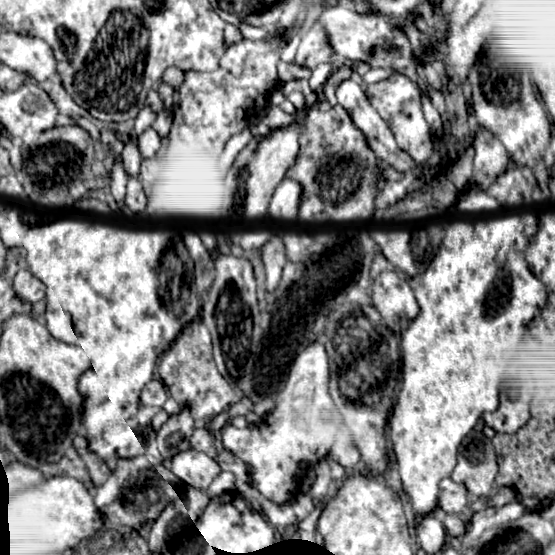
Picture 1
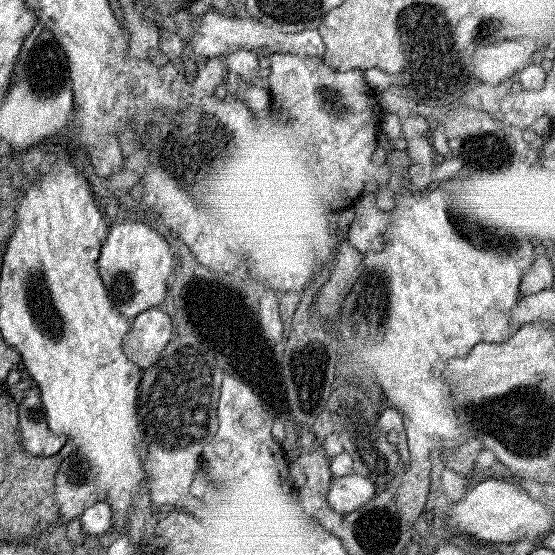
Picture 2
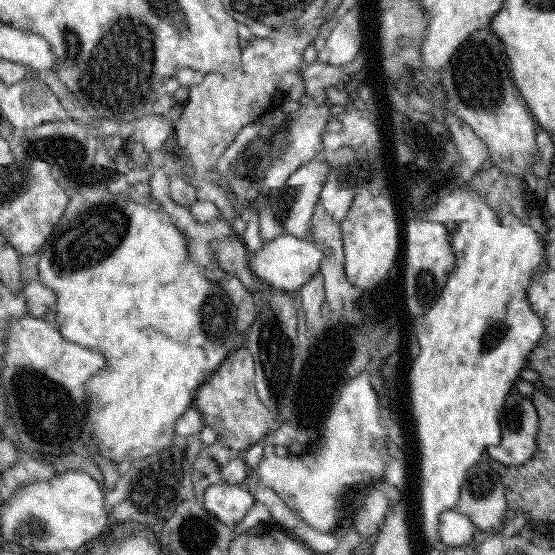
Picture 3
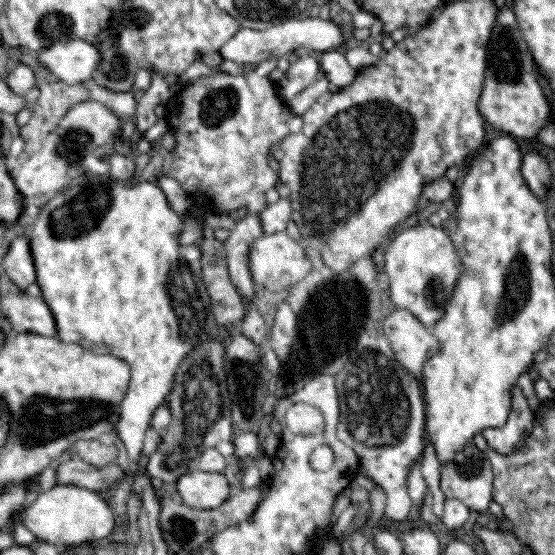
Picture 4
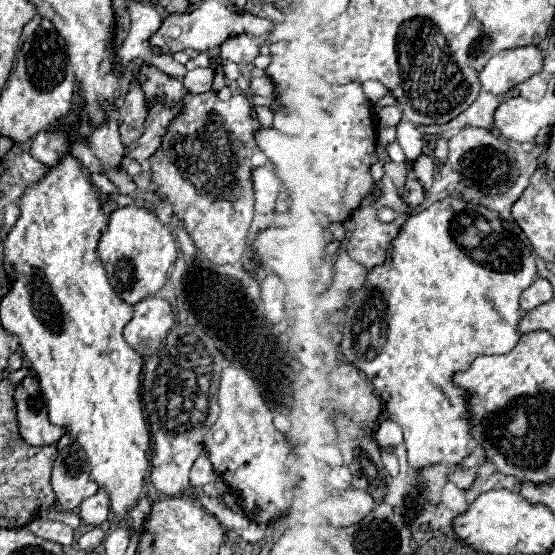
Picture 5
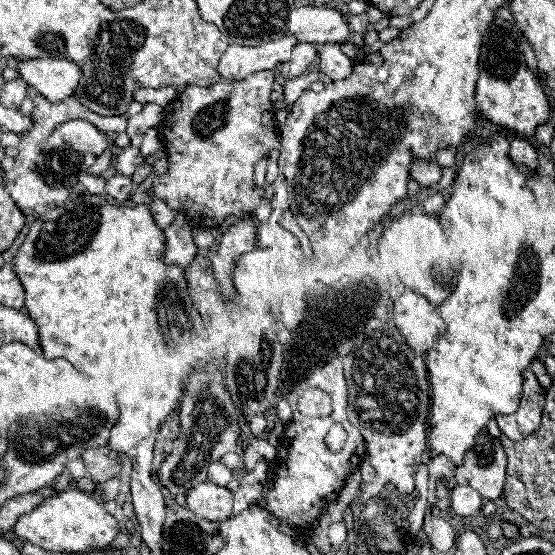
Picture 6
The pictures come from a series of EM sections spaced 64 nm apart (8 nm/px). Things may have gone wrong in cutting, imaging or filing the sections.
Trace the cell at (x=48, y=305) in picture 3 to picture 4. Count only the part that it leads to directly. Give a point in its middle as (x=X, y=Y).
(x=18, y=263)

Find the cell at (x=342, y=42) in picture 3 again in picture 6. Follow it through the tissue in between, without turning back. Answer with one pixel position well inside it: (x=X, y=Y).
(x=303, y=54)

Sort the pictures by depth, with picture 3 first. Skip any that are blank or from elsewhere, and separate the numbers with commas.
3, 1, 5, 2, 6, 4

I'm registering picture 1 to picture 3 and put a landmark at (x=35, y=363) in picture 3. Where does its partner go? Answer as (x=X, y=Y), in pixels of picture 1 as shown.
(x=23, y=361)

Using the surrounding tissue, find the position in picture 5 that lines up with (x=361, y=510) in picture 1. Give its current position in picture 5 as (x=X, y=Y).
(x=183, y=524)

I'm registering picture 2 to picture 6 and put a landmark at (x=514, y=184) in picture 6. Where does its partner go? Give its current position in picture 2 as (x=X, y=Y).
(x=34, y=194)

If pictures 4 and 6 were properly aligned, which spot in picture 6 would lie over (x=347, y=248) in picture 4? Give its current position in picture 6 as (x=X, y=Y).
(x=341, y=239)

